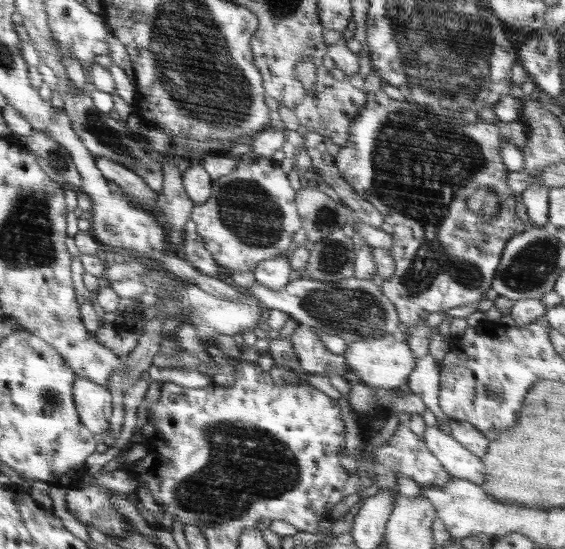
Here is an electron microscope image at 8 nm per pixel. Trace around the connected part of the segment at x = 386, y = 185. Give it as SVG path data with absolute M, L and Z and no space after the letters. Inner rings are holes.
M383 89L375 91L375 93L366 93L366 95L366 105L360 110L358 117L351 123L349 140L346 145L341 147L335 159L335 166L339 169L343 179L357 192L357 195L373 204L375 209L383 214L384 222L393 227L393 246L389 249L389 253L394 259L395 271L389 279L385 279L381 285L381 291L383 295L388 297L389 301L393 303L398 313L399 321L411 329L413 326L417 326L417 323L421 322L421 320L427 319L430 313L435 313L435 311L440 311L441 309L448 310L461 305L469 306L485 298L484 295L492 289L492 281L505 245L507 245L515 235L524 233L527 230L525 223L515 214L517 196L515 196L511 189L509 189L509 185L507 185L506 178L509 172L500 155L500 142L503 138L508 138L511 142L515 143L517 148L523 149L528 139L528 124L523 123L523 119L510 123L504 123L498 120L488 123L479 119L479 121L475 121L474 123L459 125L457 127L443 123L439 117L435 117L435 115L431 115L431 113L423 113L421 109L417 109L415 103L411 105L411 102L391 99L389 95L384 93ZM480 188L493 189L493 191L497 193L497 197L501 199L499 214L497 214L492 221L480 219L477 214L473 214L473 212L467 208L467 199L469 199L473 193L477 193L477 189Z

